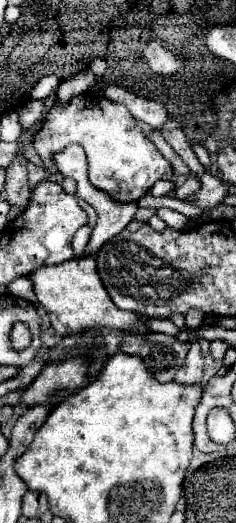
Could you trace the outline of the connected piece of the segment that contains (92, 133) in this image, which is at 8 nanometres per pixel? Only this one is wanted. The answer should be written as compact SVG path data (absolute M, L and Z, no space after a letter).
M80 94L66 106L50 108L42 130L36 134L34 150L42 160L50 160L52 150L64 150L70 142L86 150L92 186L108 192L118 202L136 202L150 192L154 182L172 178L170 162L160 154L154 142L144 136L128 108L110 102L104 94Z

